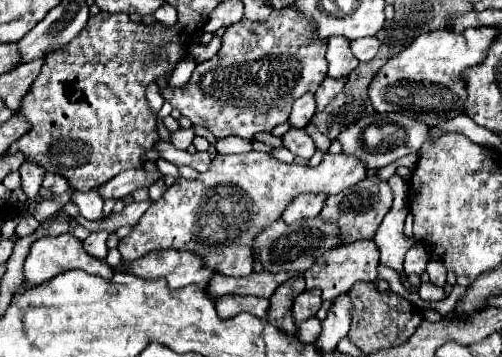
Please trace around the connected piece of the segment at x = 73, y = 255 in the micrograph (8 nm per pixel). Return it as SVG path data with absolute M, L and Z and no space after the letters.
M65 233L65 235L59 235L59 237L43 237L43 239L35 241L29 257L25 259L25 279L29 283L35 283L35 285L47 283L51 277L57 277L59 273L65 273L65 271L71 271L71 269L83 269L85 273L99 275L103 279L111 279L113 273L115 273L105 261L91 257L83 249L83 243L77 237L73 237L71 233Z

